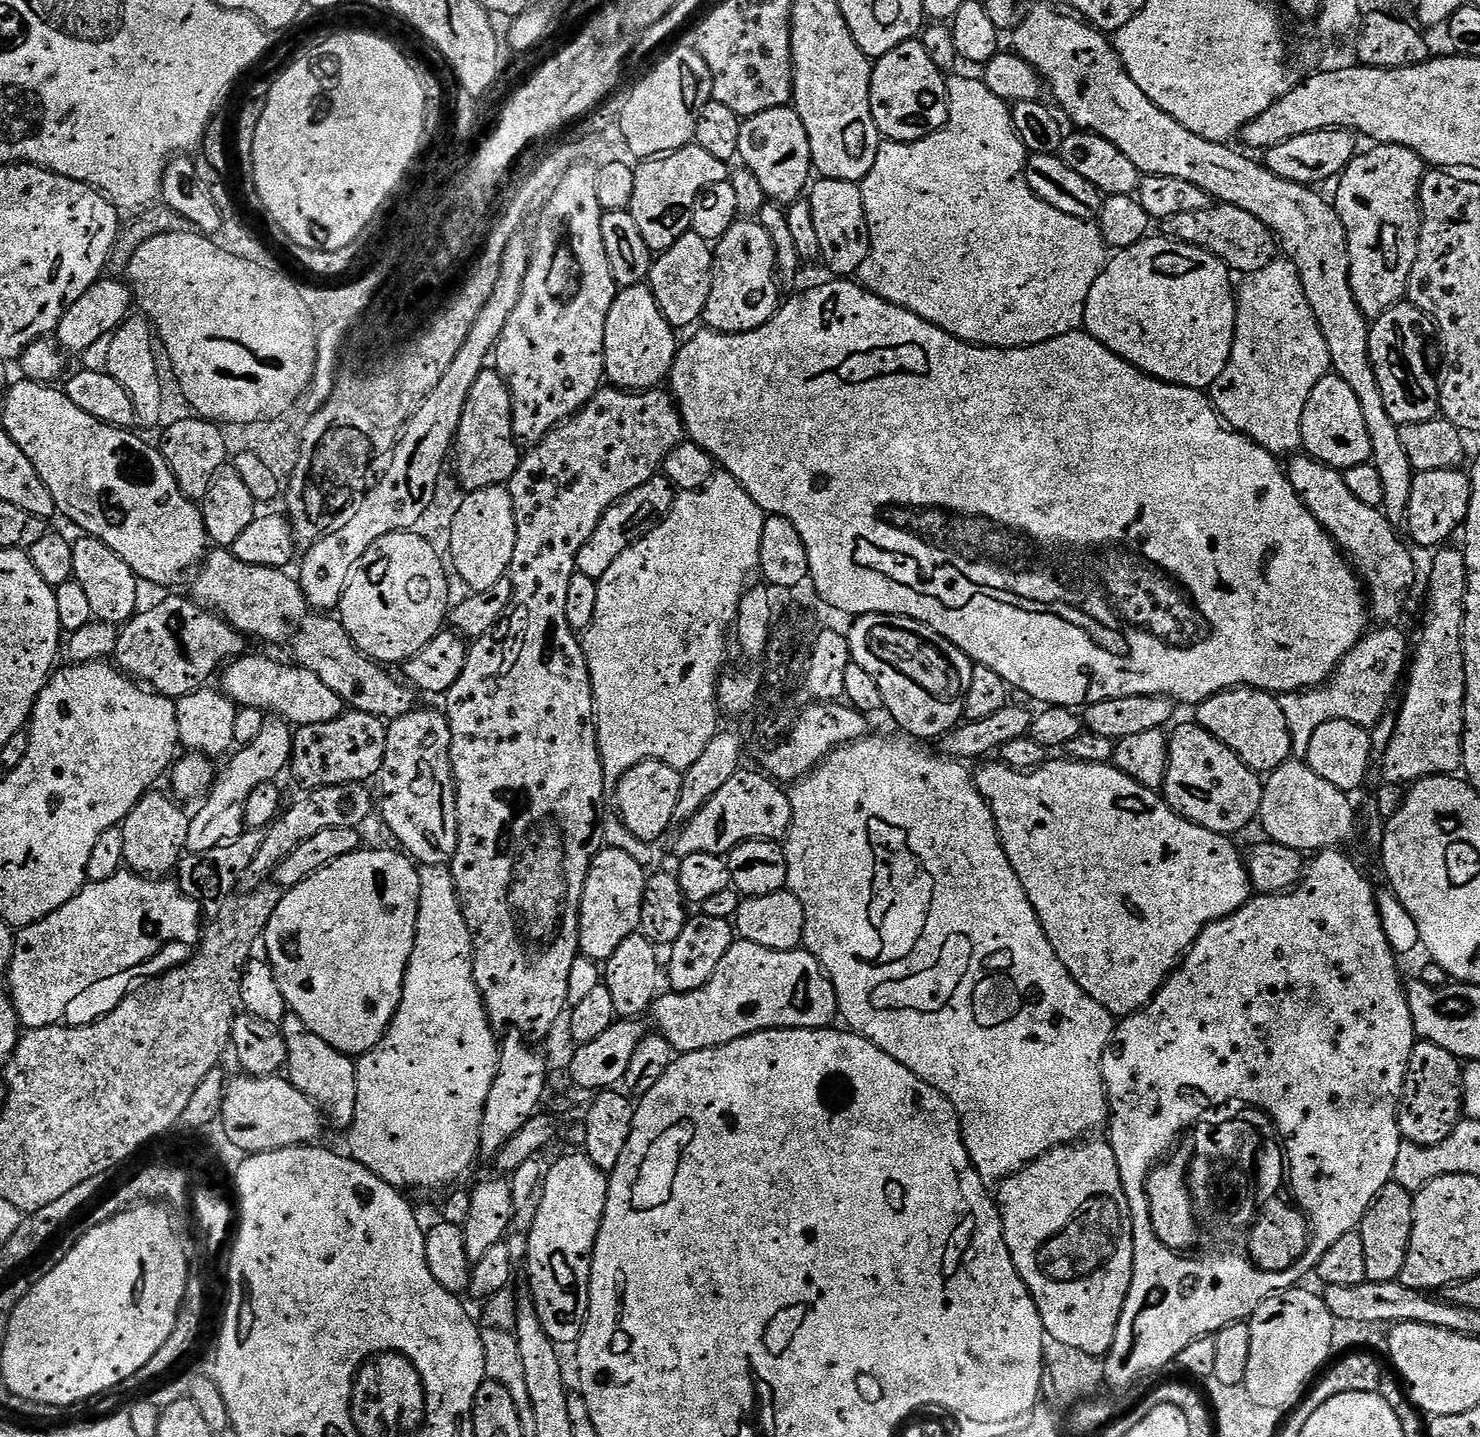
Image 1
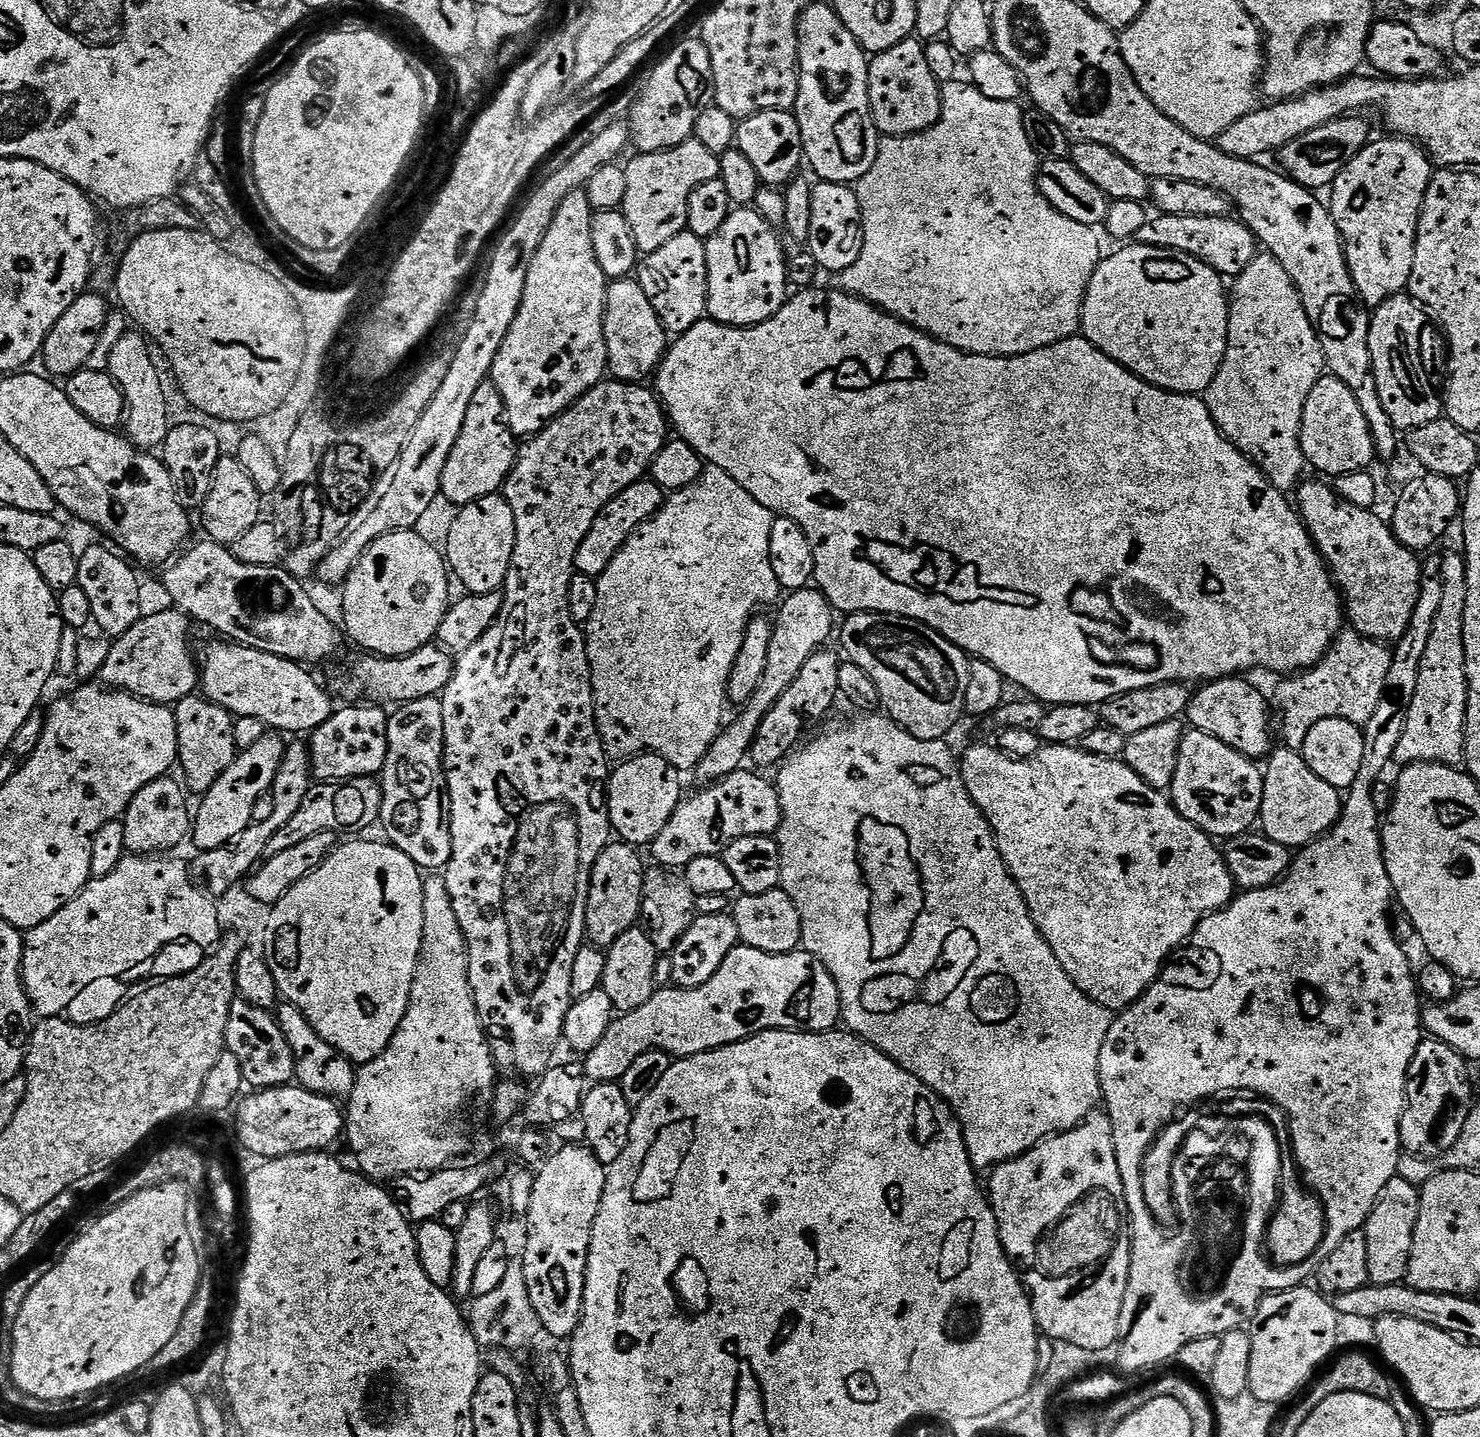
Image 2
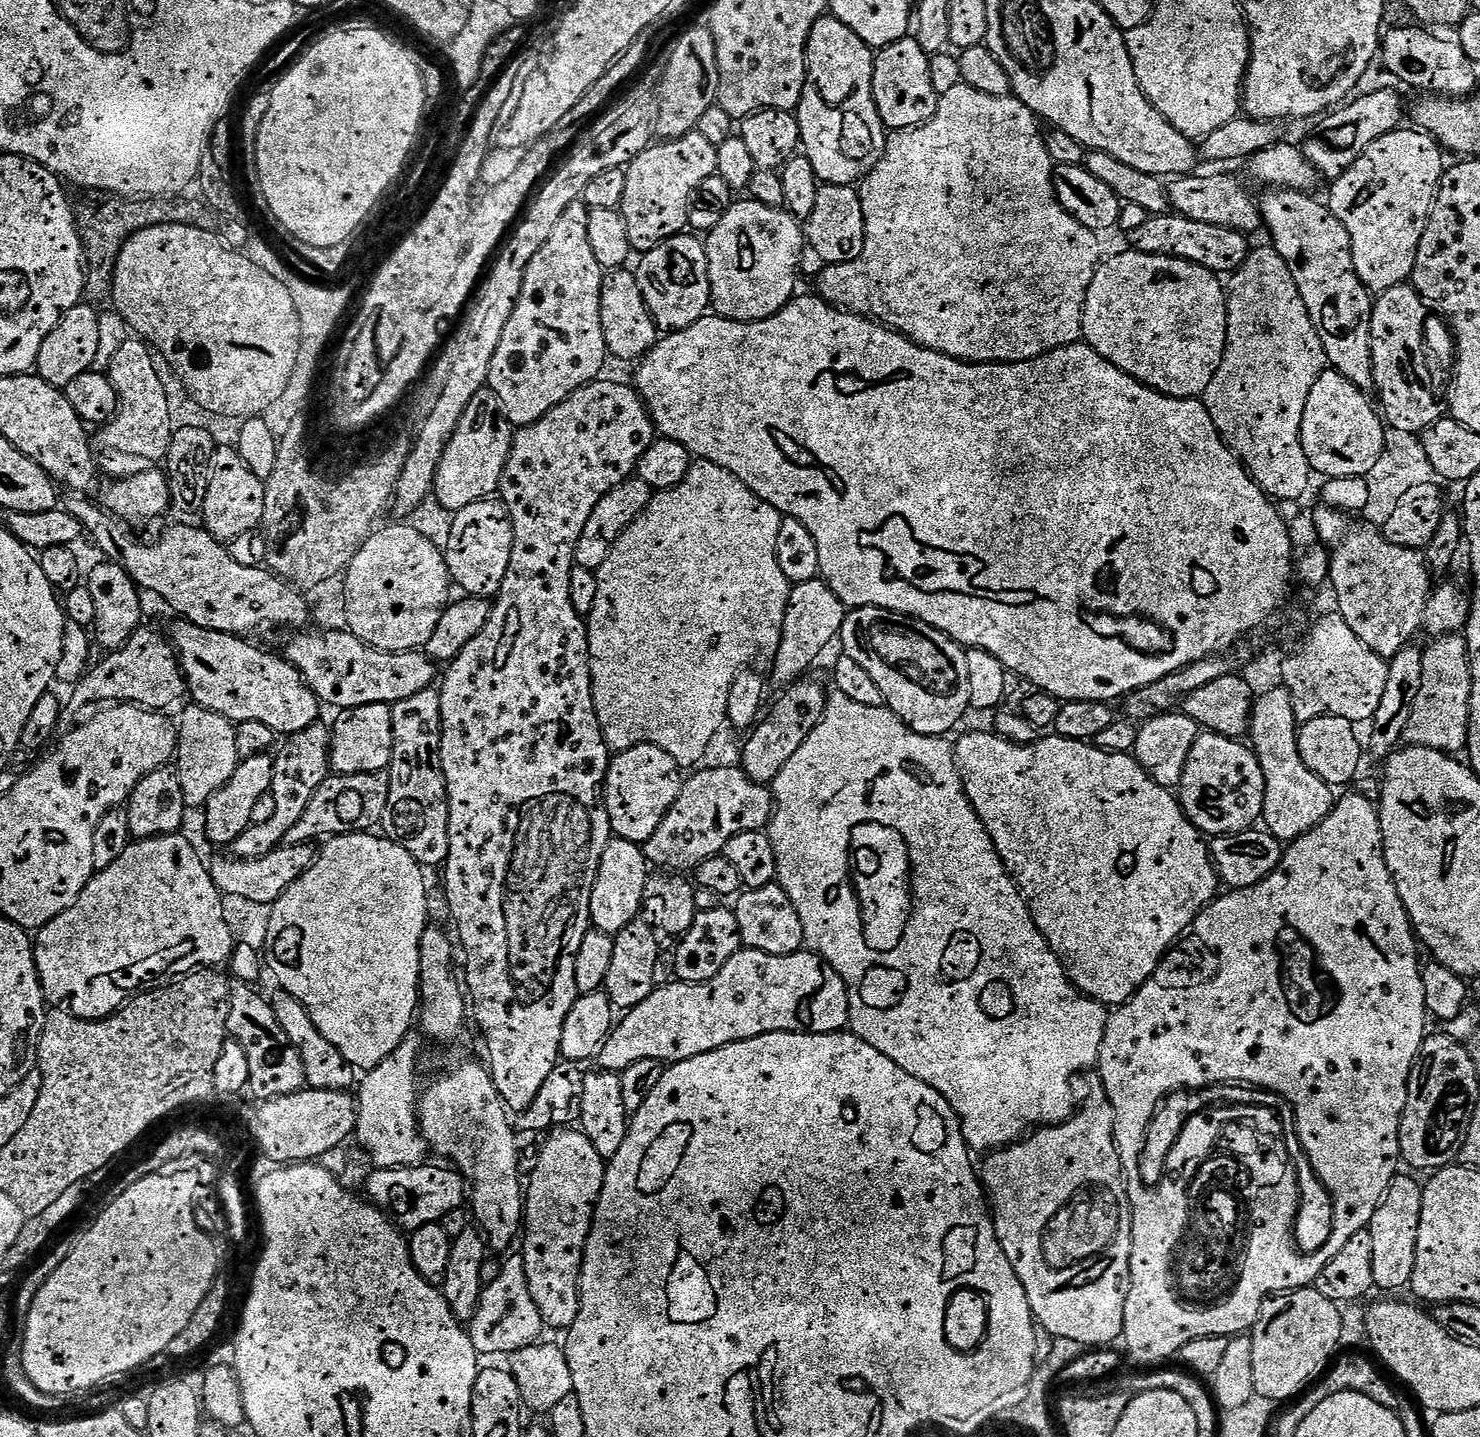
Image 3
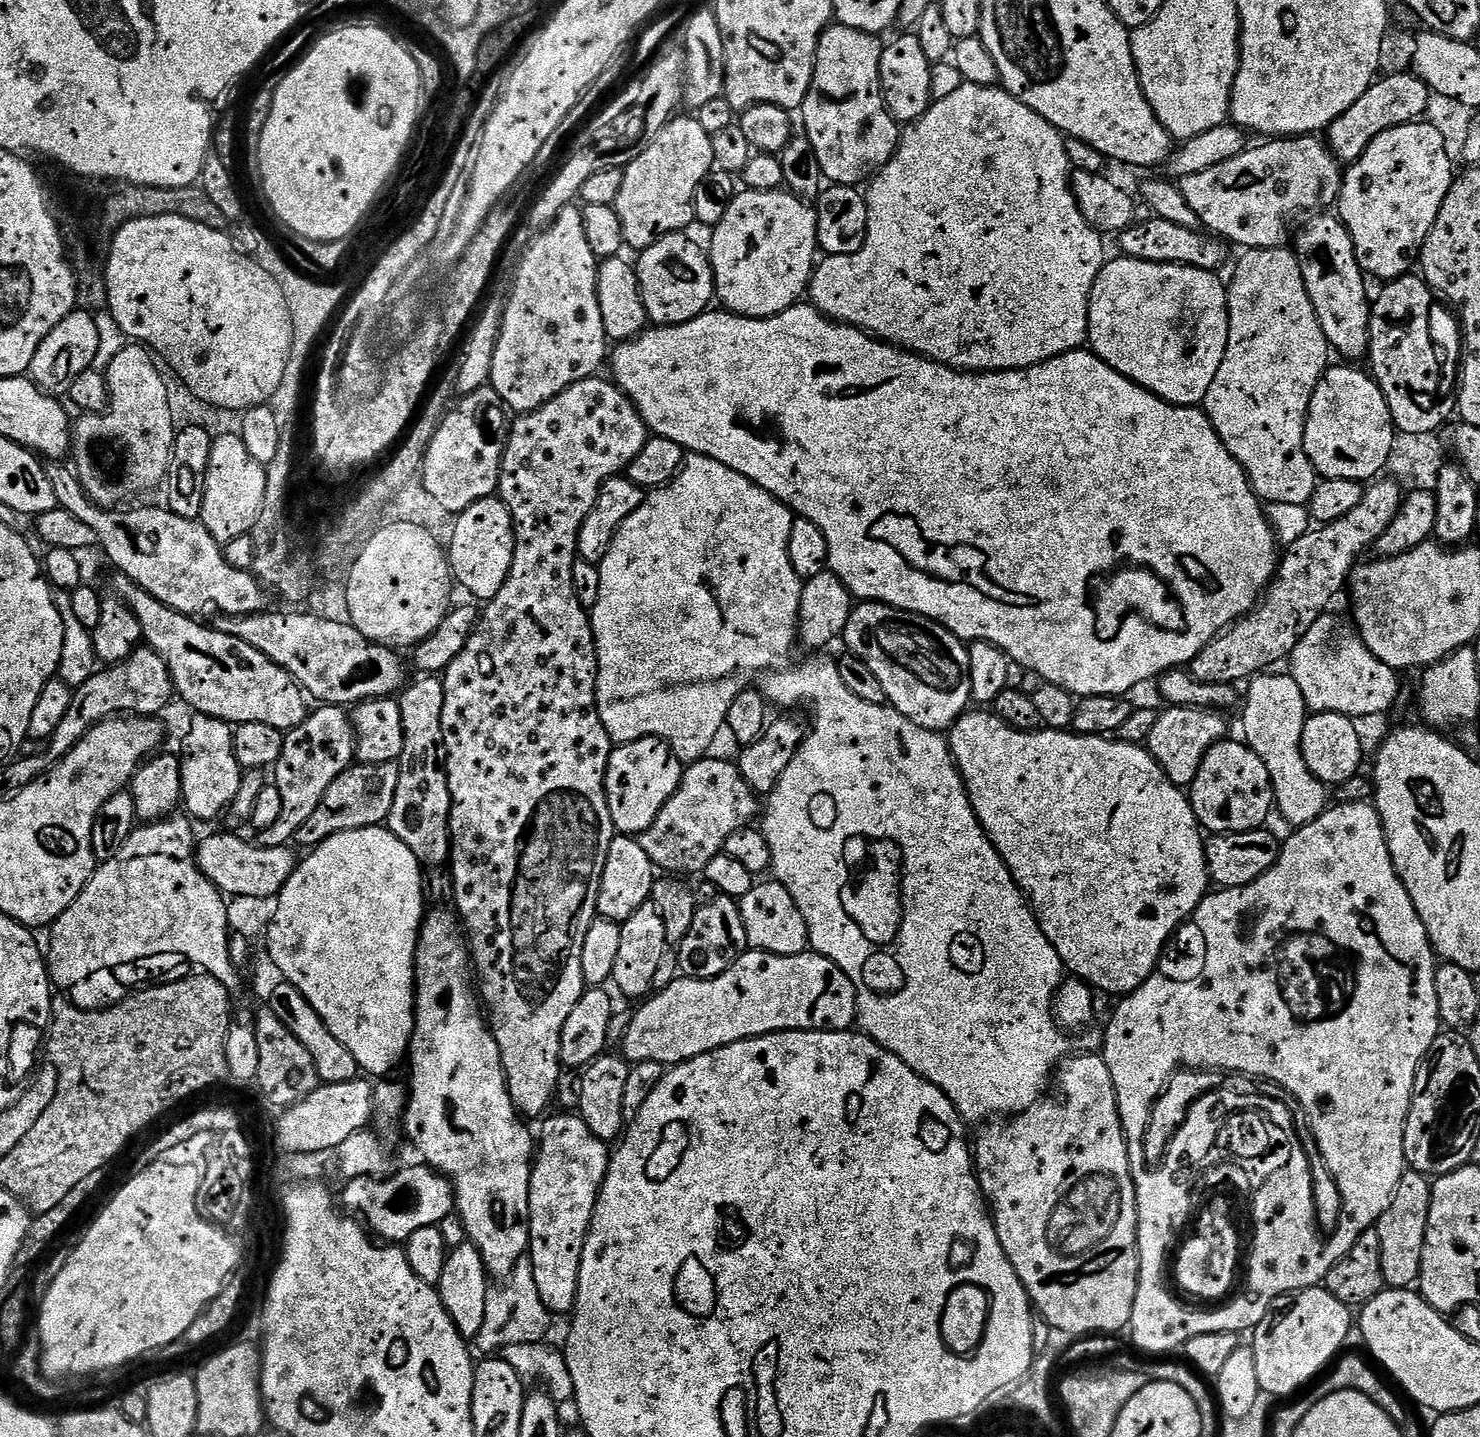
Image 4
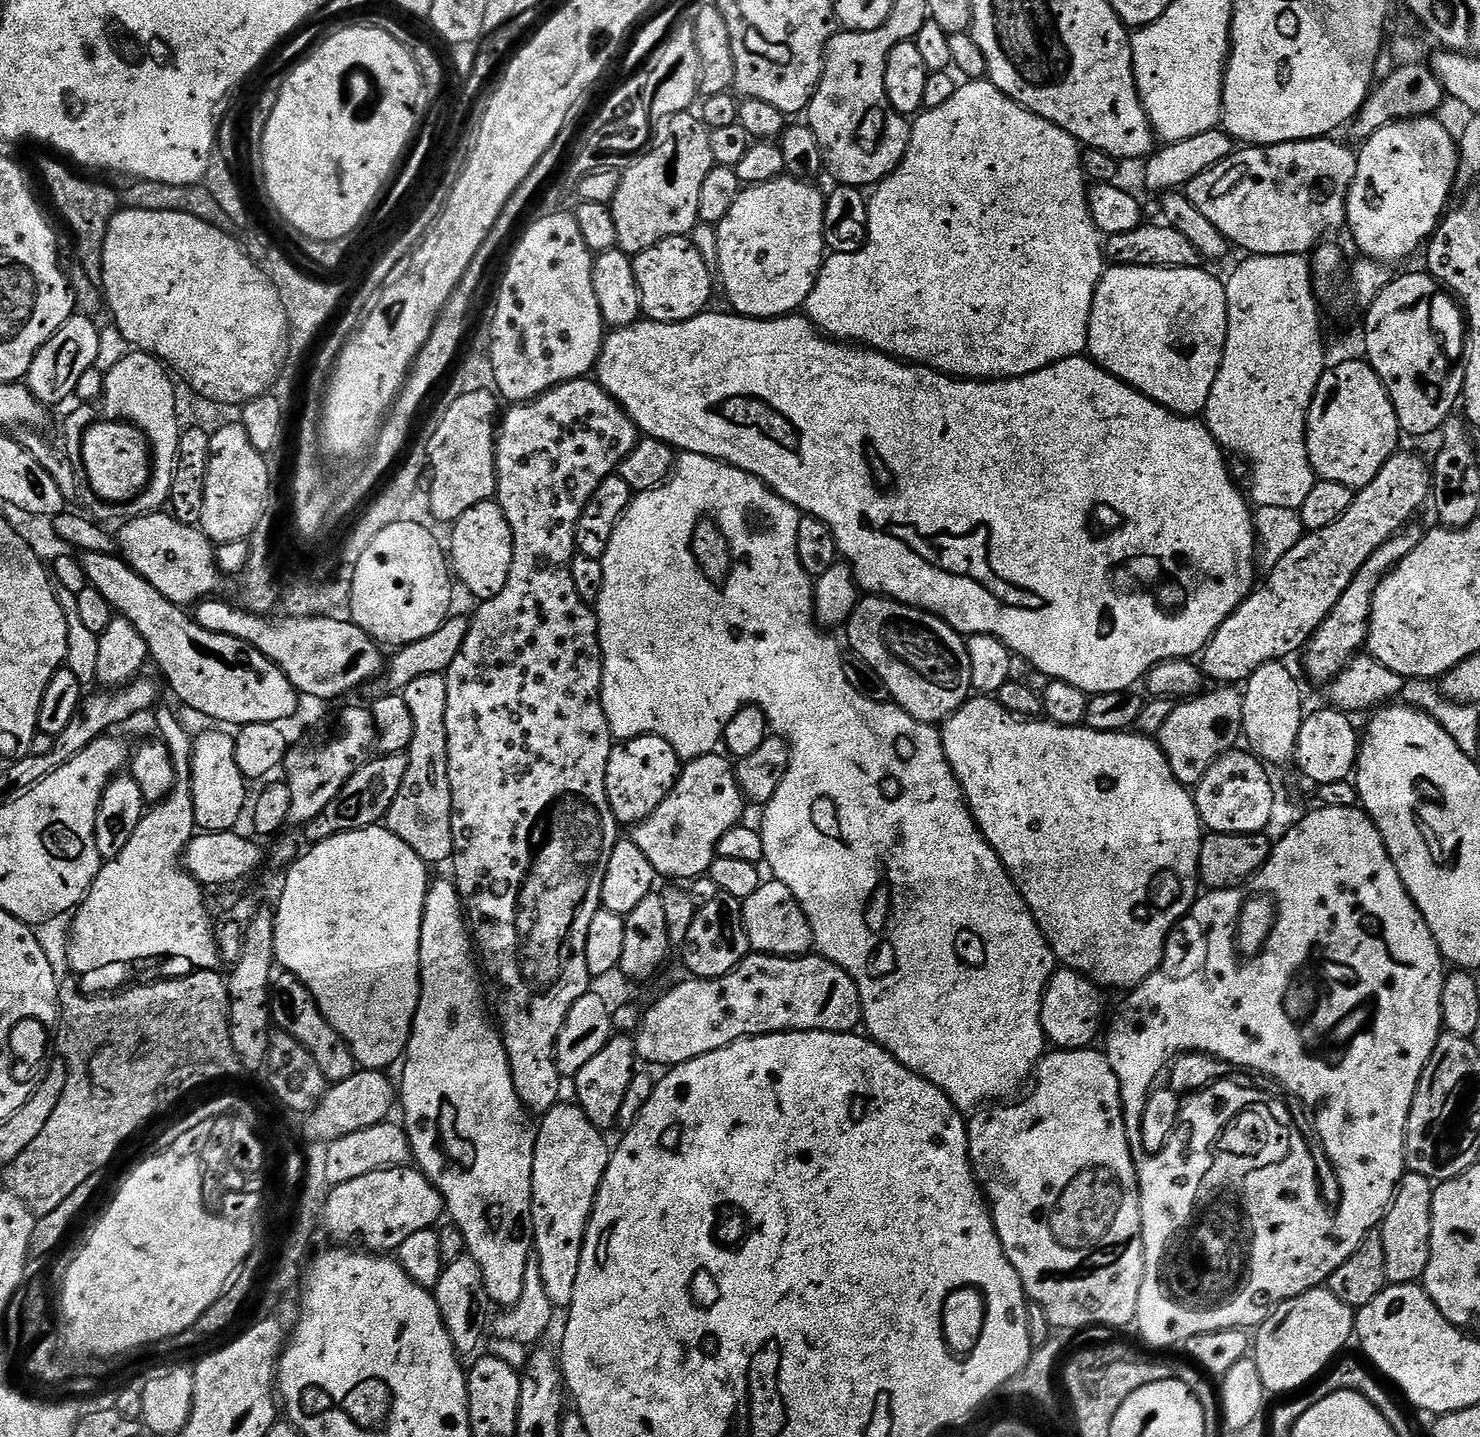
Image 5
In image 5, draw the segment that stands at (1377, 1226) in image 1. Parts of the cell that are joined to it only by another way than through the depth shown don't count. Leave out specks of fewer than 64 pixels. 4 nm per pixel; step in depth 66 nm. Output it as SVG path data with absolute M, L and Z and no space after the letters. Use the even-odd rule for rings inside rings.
M1405 1171L1396 1188L1396 1196L1379 1229L1382 1246L1386 1246L1386 1278L1389 1284L1414 1284L1423 1281L1426 1262L1430 1262L1433 1181L1422 1174Z

